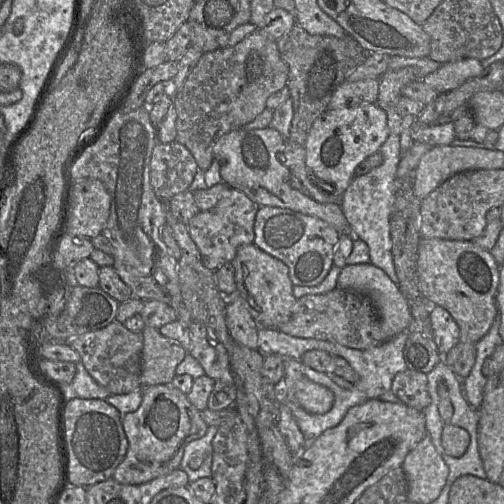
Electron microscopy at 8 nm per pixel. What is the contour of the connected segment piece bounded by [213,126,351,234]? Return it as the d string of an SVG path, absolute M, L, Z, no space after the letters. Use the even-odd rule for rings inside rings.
M269 126L249 131L244 129L230 131L216 142L213 155L219 162L222 182L229 188L243 192L259 206L286 208L314 216L333 226L340 234L351 234L350 224L340 205L318 203L292 186L290 169L282 165L277 158L283 149L284 138Z

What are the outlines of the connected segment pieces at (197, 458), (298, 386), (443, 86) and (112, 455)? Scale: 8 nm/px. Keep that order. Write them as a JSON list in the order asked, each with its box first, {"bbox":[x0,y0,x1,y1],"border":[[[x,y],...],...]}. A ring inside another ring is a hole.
[{"bbox":[180,426,217,483],"border":[[[209,426],[202,438],[193,440],[186,445],[180,469],[187,474],[189,483],[200,478],[211,477],[212,440],[217,428]]]},{"bbox":[288,377,334,414],"border":[[[306,377],[295,381],[288,390],[288,398],[311,414],[325,414],[334,403],[334,393],[325,386],[317,384]]]},{"bbox":[423,58,483,94],"border":[[[466,58],[455,62],[441,63],[441,66],[427,75],[423,81],[441,94],[460,87],[467,80],[478,76],[483,69],[480,60]]]},{"bbox":[64,397,128,488],"border":[[[76,397],[68,401],[64,418],[71,485],[87,488],[112,478],[128,449],[128,440],[121,422],[122,416],[105,400]]]}]

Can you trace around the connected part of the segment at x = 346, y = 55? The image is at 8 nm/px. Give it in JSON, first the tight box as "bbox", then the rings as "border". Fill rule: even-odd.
{"bbox":[276,24,376,147],"border":[[[298,24],[276,43],[280,56],[289,69],[287,87],[293,100],[293,119],[286,143],[305,147],[312,124],[328,110],[328,104],[336,89],[348,75],[368,59],[371,53],[376,52],[363,48],[350,35],[343,38],[311,35]]]}

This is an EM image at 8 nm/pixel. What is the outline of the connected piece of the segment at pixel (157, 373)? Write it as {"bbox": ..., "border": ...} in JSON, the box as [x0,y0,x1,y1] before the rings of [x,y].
{"bbox":[141,327,187,386],"border":[[[144,327],[141,333],[141,386],[170,384],[187,351],[177,342],[163,336],[158,329]]]}

